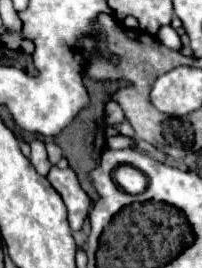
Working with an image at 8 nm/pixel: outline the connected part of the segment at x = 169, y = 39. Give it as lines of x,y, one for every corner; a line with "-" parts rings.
161,26
159,32
157,32
157,38
159,38
167,48
173,48
173,50
179,50
179,48
181,48
179,34
177,34
171,26

